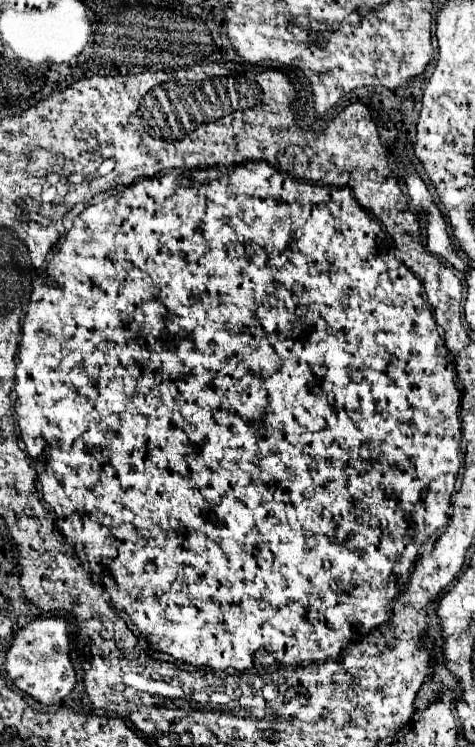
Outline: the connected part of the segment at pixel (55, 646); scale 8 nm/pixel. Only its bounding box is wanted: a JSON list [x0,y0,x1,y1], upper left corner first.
[6,617,76,703]

